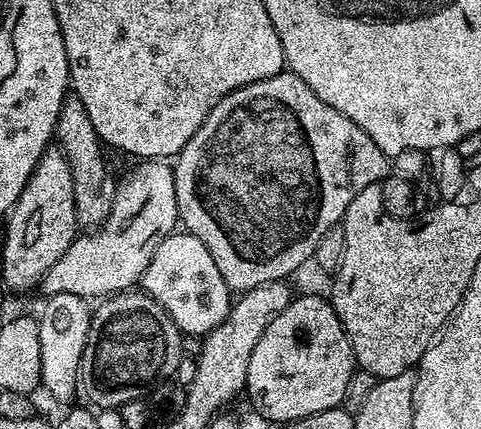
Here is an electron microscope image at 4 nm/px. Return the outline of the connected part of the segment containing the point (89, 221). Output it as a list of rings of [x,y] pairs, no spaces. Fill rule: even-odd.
[[[65,100],[58,114],[54,140],[70,162],[74,178],[74,214],[77,225],[84,230],[101,228],[106,218],[110,218],[110,206],[114,206],[118,180],[117,177],[112,177],[111,170],[104,165],[105,145],[100,143],[98,134],[90,122],[90,114],[86,114],[86,106],[82,106],[80,100]]]

